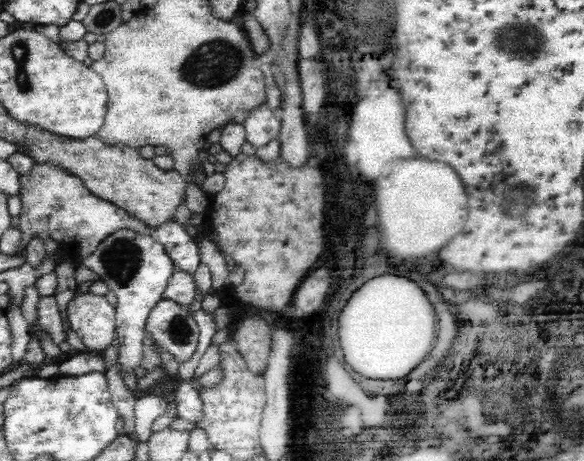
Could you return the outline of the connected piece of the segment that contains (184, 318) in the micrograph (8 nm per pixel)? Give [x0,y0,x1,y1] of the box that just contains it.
[145,297,199,363]

